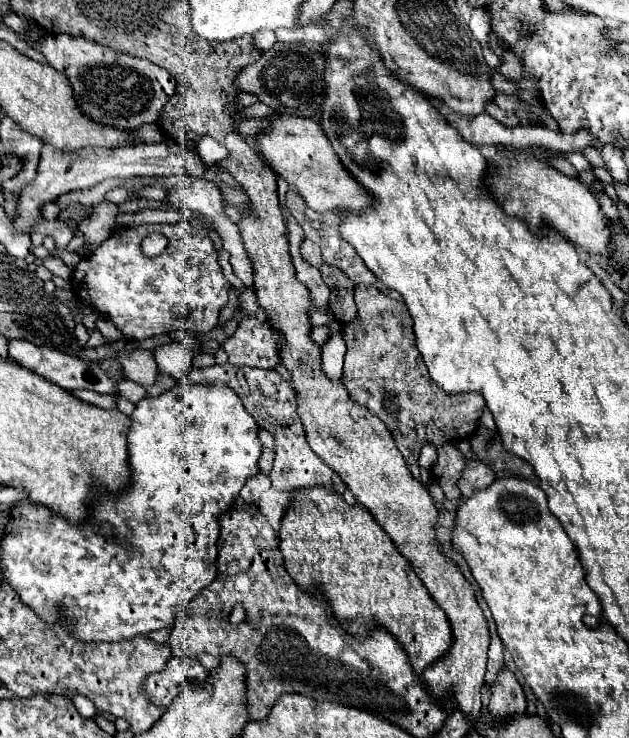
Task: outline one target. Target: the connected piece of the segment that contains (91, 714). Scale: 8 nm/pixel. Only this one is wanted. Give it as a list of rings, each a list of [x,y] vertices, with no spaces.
[[[74,696],[72,700],[74,700],[76,710],[78,710],[78,712],[80,712],[84,718],[94,720],[94,718],[98,716],[98,708],[94,706],[94,702],[92,702],[92,700],[86,700],[86,698],[82,698],[82,696]]]

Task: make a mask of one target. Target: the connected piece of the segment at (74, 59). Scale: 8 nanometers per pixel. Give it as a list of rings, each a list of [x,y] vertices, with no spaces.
[[[48,34],[48,36],[50,36],[48,64],[52,68],[56,68],[58,72],[62,72],[70,80],[70,86],[74,88],[74,100],[78,100],[78,108],[82,108],[82,112],[86,112],[86,116],[90,116],[90,120],[94,120],[98,124],[136,130],[146,122],[156,122],[162,106],[176,92],[176,84],[170,78],[170,74],[166,70],[162,70],[160,66],[150,64],[148,60],[120,54],[120,52],[116,52],[104,44],[92,42],[84,36],[72,36],[72,34]]]

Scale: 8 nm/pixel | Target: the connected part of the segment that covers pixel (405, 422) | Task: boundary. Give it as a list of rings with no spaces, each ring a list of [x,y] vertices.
[[[356,284],[354,300],[358,306],[358,318],[344,326],[344,340],[348,352],[344,358],[344,376],[342,376],[352,400],[358,402],[360,406],[366,406],[376,418],[380,418],[386,424],[386,428],[390,430],[396,442],[396,448],[402,452],[406,462],[416,462],[420,450],[426,444],[440,448],[446,442],[466,440],[478,428],[478,420],[486,406],[484,398],[476,392],[446,394],[442,388],[434,384],[434,380],[430,380],[428,370],[414,342],[412,316],[408,314],[408,308],[402,300],[394,300],[382,294],[380,290],[376,290],[374,286],[366,286],[366,284]]]

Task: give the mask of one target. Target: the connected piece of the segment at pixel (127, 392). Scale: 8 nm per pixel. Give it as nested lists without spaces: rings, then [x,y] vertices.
[[[122,380],[122,382],[118,384],[118,394],[120,394],[124,400],[128,400],[128,402],[138,404],[138,402],[146,396],[146,390],[144,390],[140,384],[132,382],[132,380]]]

